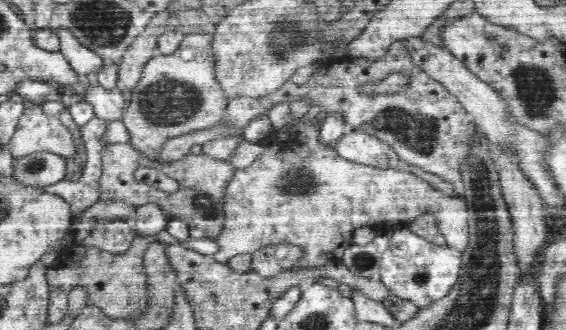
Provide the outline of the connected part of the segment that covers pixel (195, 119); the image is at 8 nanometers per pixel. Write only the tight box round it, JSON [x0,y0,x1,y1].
[122,30,242,161]

